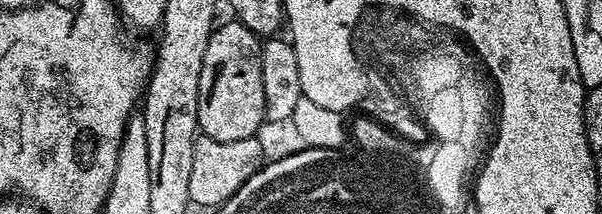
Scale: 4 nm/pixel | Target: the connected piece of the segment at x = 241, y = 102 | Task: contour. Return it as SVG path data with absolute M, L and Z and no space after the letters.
M238 21L220 22L209 37L199 82L199 131L213 141L254 139L265 120L265 88L261 86L260 36Z

